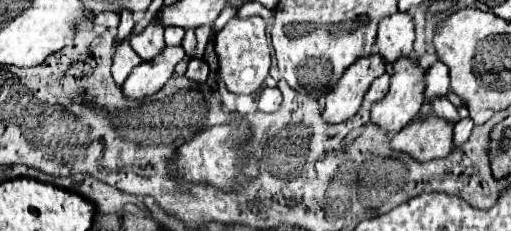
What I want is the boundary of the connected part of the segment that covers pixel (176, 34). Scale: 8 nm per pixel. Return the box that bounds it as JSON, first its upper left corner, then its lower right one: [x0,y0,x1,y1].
[165,28,185,46]

